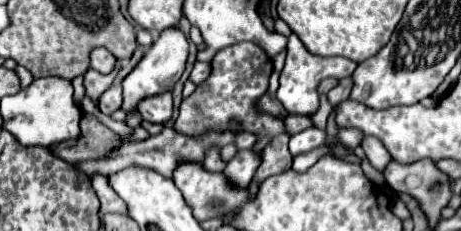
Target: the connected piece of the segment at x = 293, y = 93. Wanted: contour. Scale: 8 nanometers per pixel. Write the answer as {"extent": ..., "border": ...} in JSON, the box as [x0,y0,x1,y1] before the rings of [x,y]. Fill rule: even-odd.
{"extent":[277,34,355,116],"border":[[[291,34],[289,36],[289,44],[287,44],[287,60],[285,60],[285,68],[281,72],[279,78],[279,90],[277,90],[277,100],[295,116],[311,116],[319,110],[319,94],[317,94],[317,84],[323,79],[334,77],[342,79],[353,74],[355,70],[355,62],[351,62],[349,58],[317,58],[315,54],[307,52],[307,48],[303,46],[303,42]]]}

